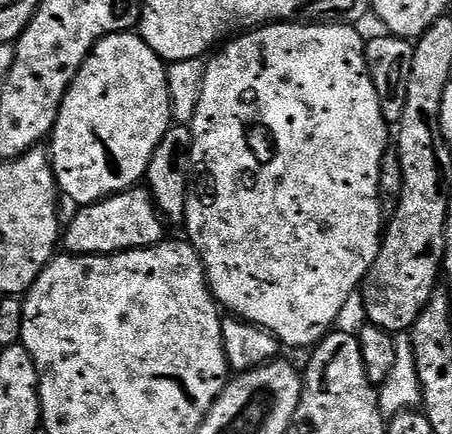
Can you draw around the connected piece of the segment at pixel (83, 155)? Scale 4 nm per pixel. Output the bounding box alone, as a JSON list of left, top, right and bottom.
[49,33,172,208]

